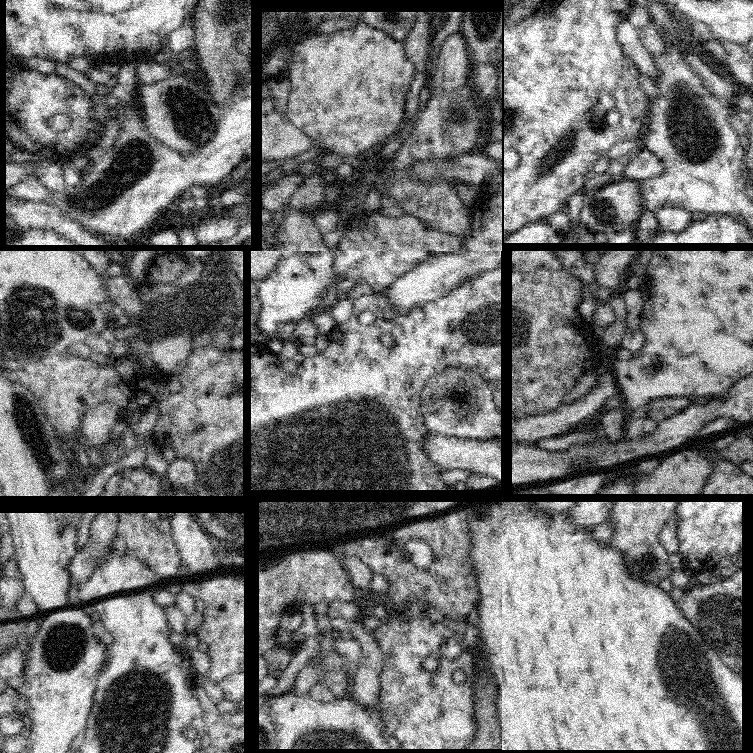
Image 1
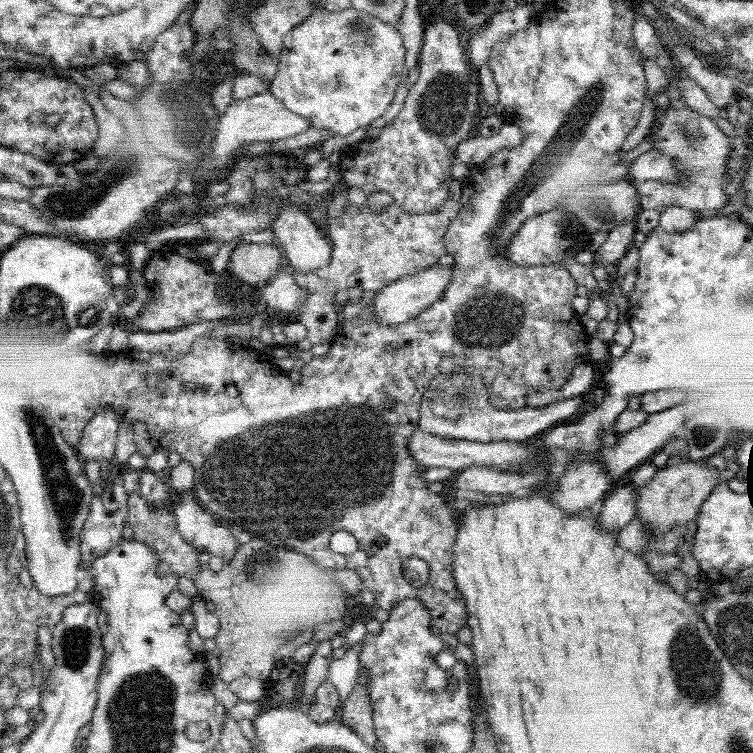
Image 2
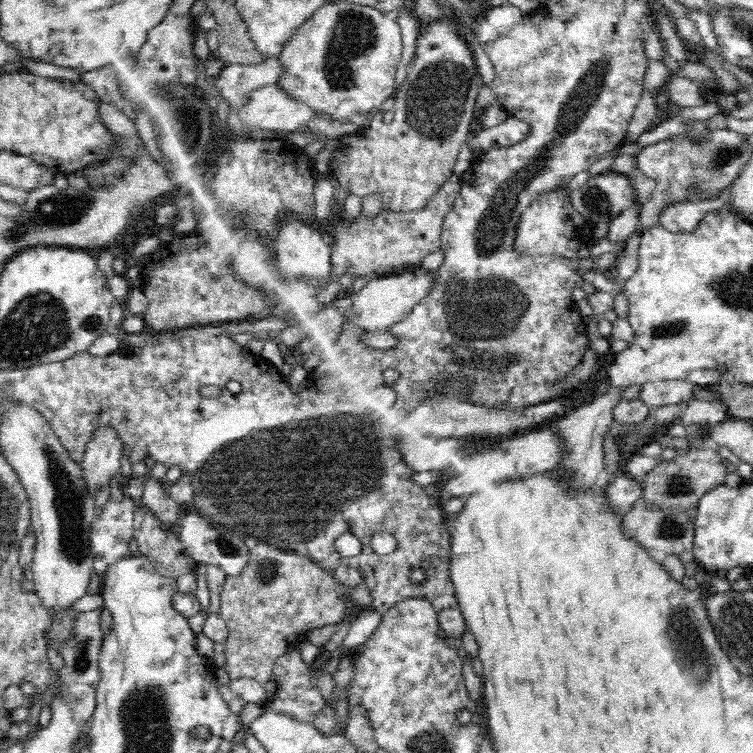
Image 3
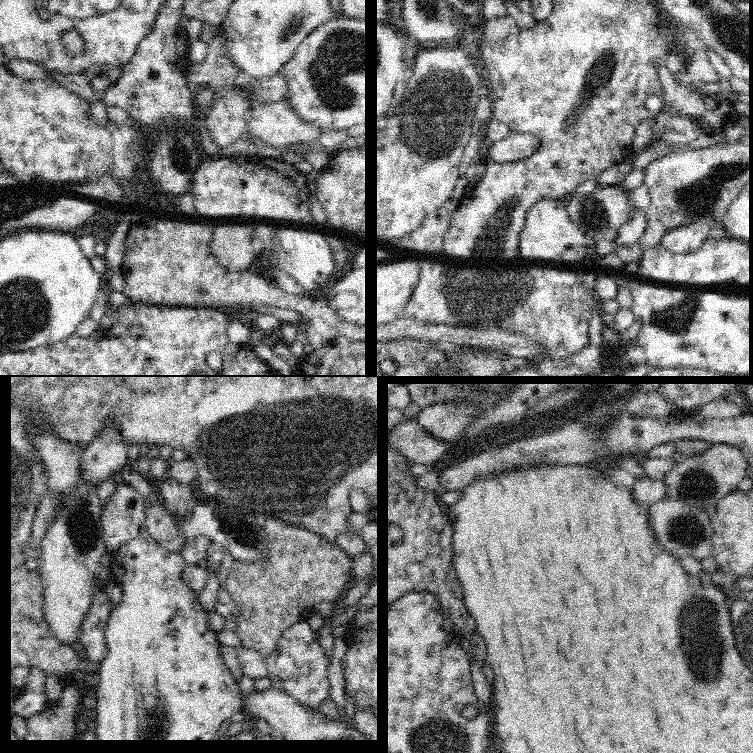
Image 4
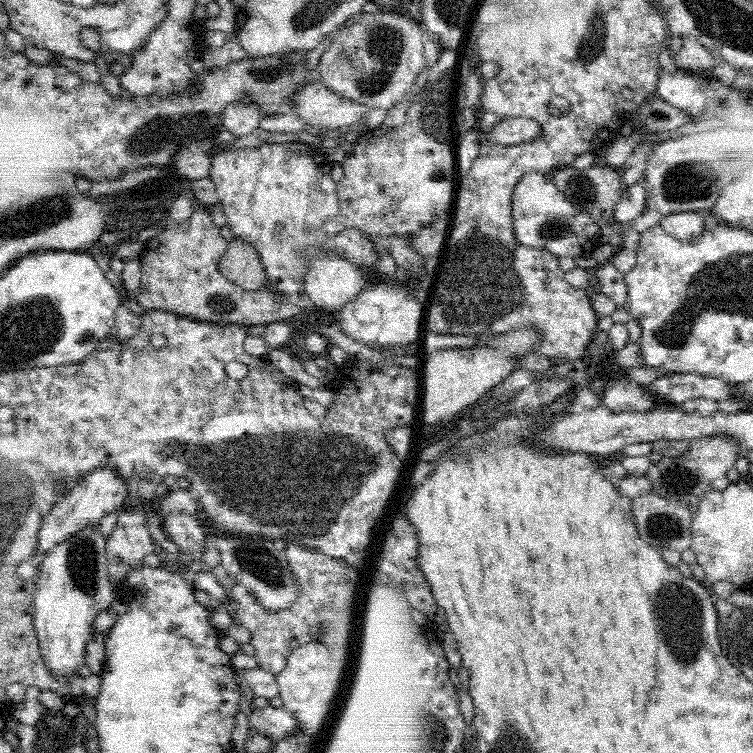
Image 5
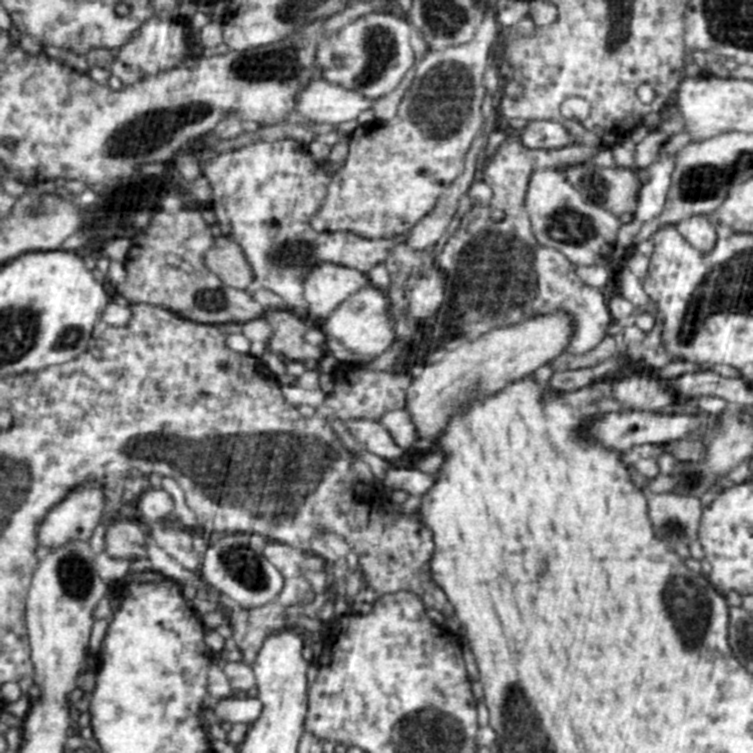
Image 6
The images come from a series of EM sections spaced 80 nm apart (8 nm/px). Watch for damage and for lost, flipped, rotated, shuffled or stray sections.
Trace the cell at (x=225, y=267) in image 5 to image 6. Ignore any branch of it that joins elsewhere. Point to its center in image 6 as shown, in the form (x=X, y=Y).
(x=227, y=260)

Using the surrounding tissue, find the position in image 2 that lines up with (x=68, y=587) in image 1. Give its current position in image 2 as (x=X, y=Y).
(x=72, y=566)

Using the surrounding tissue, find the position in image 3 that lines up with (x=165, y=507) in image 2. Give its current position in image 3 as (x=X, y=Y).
(x=169, y=512)

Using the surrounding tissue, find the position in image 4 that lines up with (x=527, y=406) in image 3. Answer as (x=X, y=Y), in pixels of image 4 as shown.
(x=543, y=407)

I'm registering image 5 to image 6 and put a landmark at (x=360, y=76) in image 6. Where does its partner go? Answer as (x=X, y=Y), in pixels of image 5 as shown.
(x=373, y=79)

